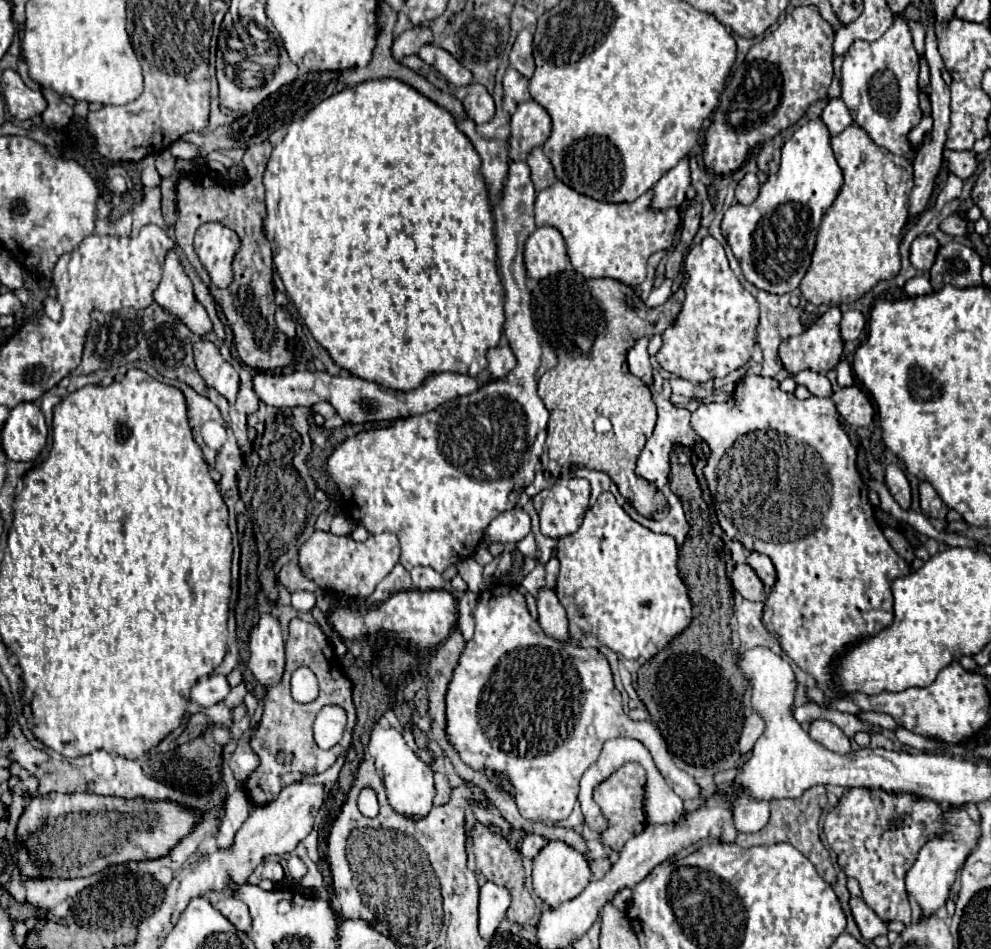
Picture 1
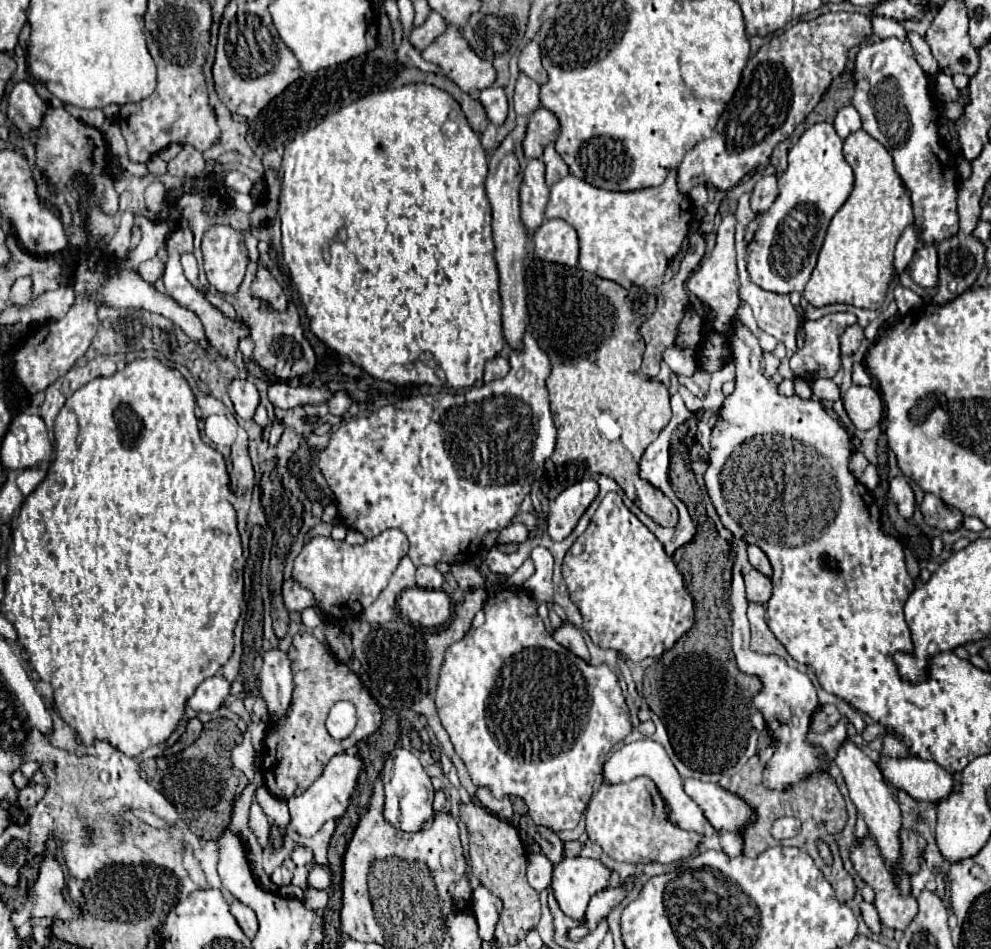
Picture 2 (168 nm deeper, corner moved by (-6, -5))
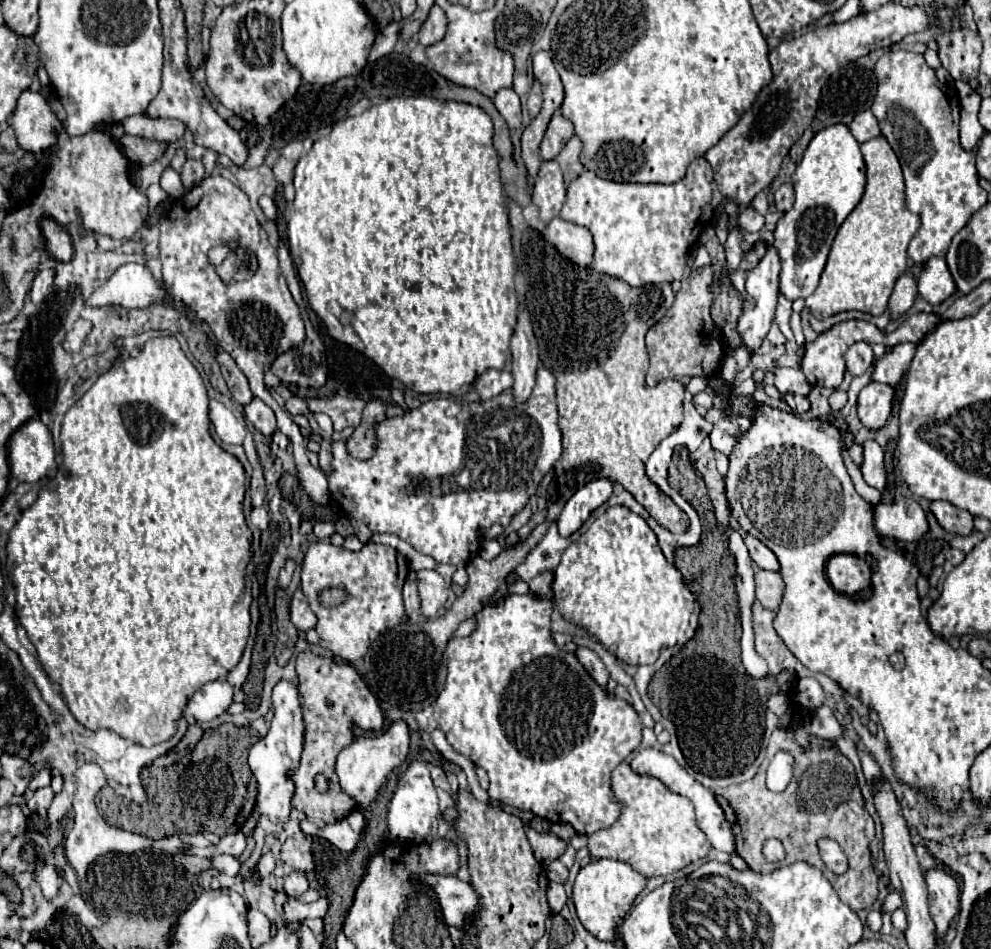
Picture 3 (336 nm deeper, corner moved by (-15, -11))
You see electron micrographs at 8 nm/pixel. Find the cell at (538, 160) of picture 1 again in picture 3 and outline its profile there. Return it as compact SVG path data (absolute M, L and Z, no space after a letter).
M573 135L573 137L565 143L563 151L561 151L561 153L557 155L557 159L555 159L555 161L561 165L565 183L571 183L571 181L577 179L577 177L581 175L581 171L583 171L583 165L579 163L579 151L581 151L581 141Z

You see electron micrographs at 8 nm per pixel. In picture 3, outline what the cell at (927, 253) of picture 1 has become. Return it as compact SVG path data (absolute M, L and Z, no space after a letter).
M931 257L919 275L919 295L931 305L939 305L955 291L955 283L943 257Z

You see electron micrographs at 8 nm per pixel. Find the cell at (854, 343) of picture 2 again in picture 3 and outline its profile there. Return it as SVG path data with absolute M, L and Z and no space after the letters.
M857 341L857 343L853 343L847 349L845 361L847 361L847 371L851 375L861 375L861 373L865 373L873 365L875 355L873 355L873 349L871 349L869 343Z

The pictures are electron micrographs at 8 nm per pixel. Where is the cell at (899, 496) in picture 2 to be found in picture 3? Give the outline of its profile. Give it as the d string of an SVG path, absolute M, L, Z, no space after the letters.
M903 497L891 505L875 505L875 529L881 537L917 541L929 525L921 505L911 497Z

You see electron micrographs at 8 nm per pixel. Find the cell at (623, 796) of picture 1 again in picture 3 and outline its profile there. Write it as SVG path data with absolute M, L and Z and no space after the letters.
M621 763L611 773L611 789L613 795L619 797L621 813L611 827L589 835L587 847L591 857L623 861L645 877L671 875L681 871L689 863L707 857L711 843L697 827L695 809L687 797L671 793L655 777L633 773L627 763Z

